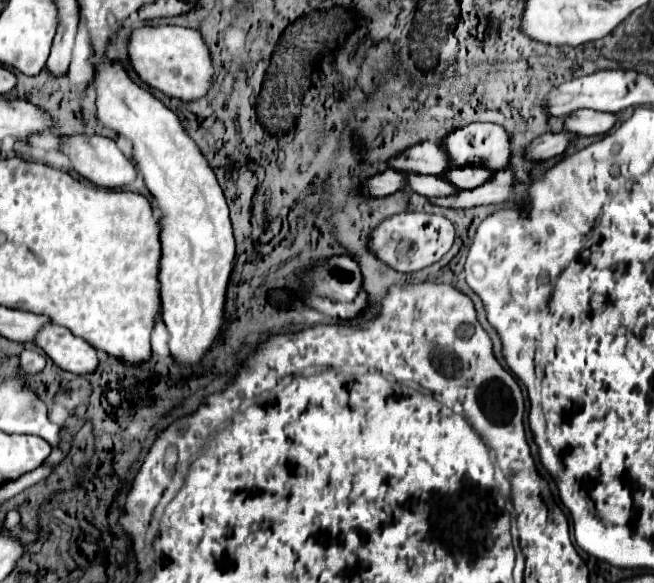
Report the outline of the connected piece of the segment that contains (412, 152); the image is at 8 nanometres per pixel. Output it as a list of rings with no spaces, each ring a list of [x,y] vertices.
[[[420,142],[390,158],[388,168],[400,172],[440,176],[448,168],[448,160],[444,158],[444,150],[438,148],[438,142]]]

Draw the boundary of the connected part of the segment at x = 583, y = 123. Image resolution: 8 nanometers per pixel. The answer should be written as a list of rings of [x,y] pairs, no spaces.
[[[580,110],[572,112],[564,120],[564,132],[576,136],[594,136],[606,134],[616,122],[616,114],[596,114],[594,110]]]

